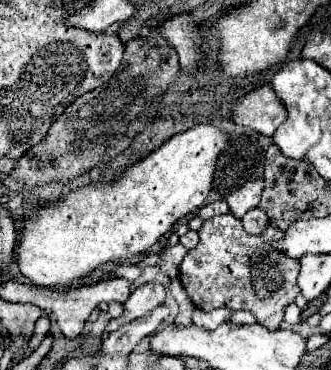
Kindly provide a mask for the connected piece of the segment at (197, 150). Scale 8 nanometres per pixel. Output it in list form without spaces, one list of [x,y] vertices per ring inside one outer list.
[[[210,124],[194,126],[192,130],[180,132],[164,142],[156,152],[148,154],[138,164],[130,166],[120,180],[104,186],[92,184],[76,192],[70,192],[64,200],[52,202],[46,208],[24,218],[22,236],[18,240],[16,258],[20,272],[40,288],[70,290],[78,288],[80,282],[94,270],[106,264],[118,264],[132,256],[150,250],[180,218],[200,208],[212,188],[212,176],[218,162],[218,154],[226,148],[228,136]]]

